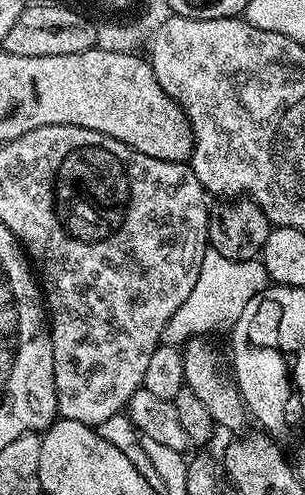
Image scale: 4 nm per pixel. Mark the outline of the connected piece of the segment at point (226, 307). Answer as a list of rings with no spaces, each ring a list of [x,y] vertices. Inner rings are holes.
[[[208,247],[203,254],[197,283],[183,301],[182,307],[174,312],[163,335],[173,345],[182,346],[190,337],[208,334],[210,333],[208,331],[218,328],[222,324],[233,325],[240,318],[246,304],[254,296],[261,294],[270,283],[271,278],[261,259],[233,262],[223,254],[219,254],[216,249]]]

